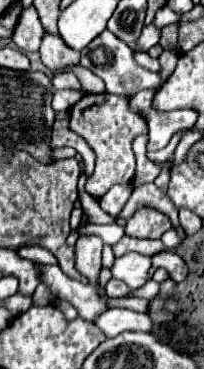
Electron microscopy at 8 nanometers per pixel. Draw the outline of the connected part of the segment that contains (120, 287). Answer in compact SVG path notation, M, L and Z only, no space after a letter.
M112 279L112 281L108 281L108 285L106 285L106 295L108 295L110 299L128 297L128 295L130 295L130 287L128 287L126 283L118 281L118 279Z

